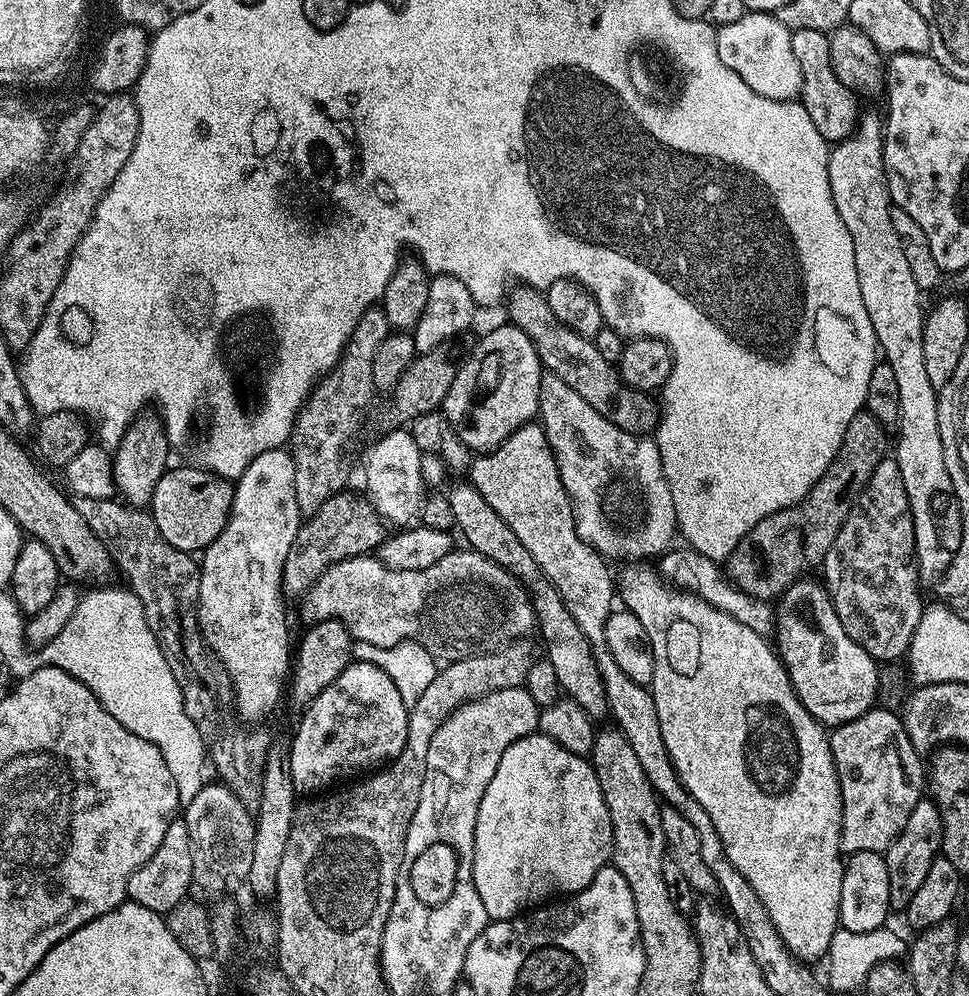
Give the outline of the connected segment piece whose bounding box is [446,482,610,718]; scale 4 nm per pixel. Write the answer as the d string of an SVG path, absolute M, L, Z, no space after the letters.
M471 482L456 484L452 489L450 488L447 489L446 495L450 502L450 510L454 514L455 531L464 535L464 540L468 543L465 545L471 551L483 552L485 556L498 562L509 572L513 572L526 585L532 597L532 608L536 612L538 632L544 635L544 648L548 651L545 652L546 659L558 673L561 693L567 699L578 702L588 716L607 717L610 709L606 686L602 682L602 674L598 674L598 662L594 658L592 643L586 638L586 634L582 634L578 622L570 618L570 610L566 610L562 598L556 593L555 586L544 579L538 562L534 562L530 550L526 550L526 546L518 542L518 534L514 534L514 530L506 526L498 510L494 510L494 506L490 506L490 502L486 502L486 498L478 494L478 490Z

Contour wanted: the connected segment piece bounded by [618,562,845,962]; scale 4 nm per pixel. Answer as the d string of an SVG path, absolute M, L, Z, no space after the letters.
M628 562L618 572L618 596L624 599L623 607L634 613L638 622L642 622L642 630L650 638L654 650L654 678L650 691L654 698L654 706L658 710L658 726L662 726L662 742L666 742L666 750L674 762L680 781L702 802L706 814L714 821L714 830L718 830L718 838L726 846L726 854L746 882L754 886L758 898L762 898L762 906L766 906L766 914L770 914L770 922L778 930L782 942L801 962L812 962L827 957L828 947L837 929L840 928L840 899L842 898L842 878L844 877L845 861L842 859L840 835L844 821L844 803L840 793L840 779L836 773L836 764L832 761L832 741L825 725L810 714L810 710L801 702L785 668L783 659L777 649L768 645L769 641L760 636L750 626L742 626L738 618L718 610L700 596L685 592L683 588L673 586L659 571L652 569L648 562Z

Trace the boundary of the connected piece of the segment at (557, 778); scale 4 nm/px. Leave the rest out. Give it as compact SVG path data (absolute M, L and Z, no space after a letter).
M547 738L519 740L506 750L502 762L498 762L498 770L494 774L494 778L490 778L490 786L486 788L486 794L482 794L482 802L478 806L476 833L474 834L472 881L478 890L478 898L482 898L482 906L486 906L486 914L490 918L511 918L521 915L522 910L529 907L529 905L527 906L528 900L548 902L553 899L552 892L560 892L556 894L580 892L585 884L592 881L592 876L598 874L598 870L609 863L611 842L612 829L608 822L606 798L600 795L600 787L594 778L594 769L591 763L586 762L583 756L571 754L570 750L560 748L558 742Z

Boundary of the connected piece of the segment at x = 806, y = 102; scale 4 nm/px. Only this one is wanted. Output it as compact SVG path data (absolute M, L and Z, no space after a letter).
M795 30L792 34L792 45L794 58L798 58L798 66L802 66L802 90L799 94L802 107L806 114L810 114L810 122L818 126L818 134L822 134L829 142L839 142L847 140L858 123L858 96L835 76L828 59L828 39L825 33L818 30Z

